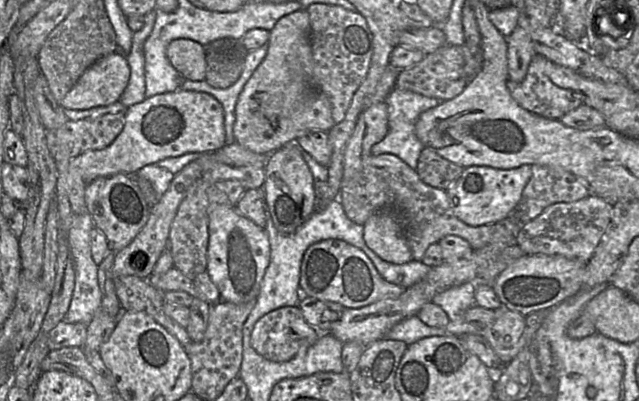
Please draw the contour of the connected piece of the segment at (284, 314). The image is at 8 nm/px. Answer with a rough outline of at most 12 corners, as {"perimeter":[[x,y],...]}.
{"perimeter":[[299,306],[262,316],[250,335],[265,359],[285,362],[321,332]]}

